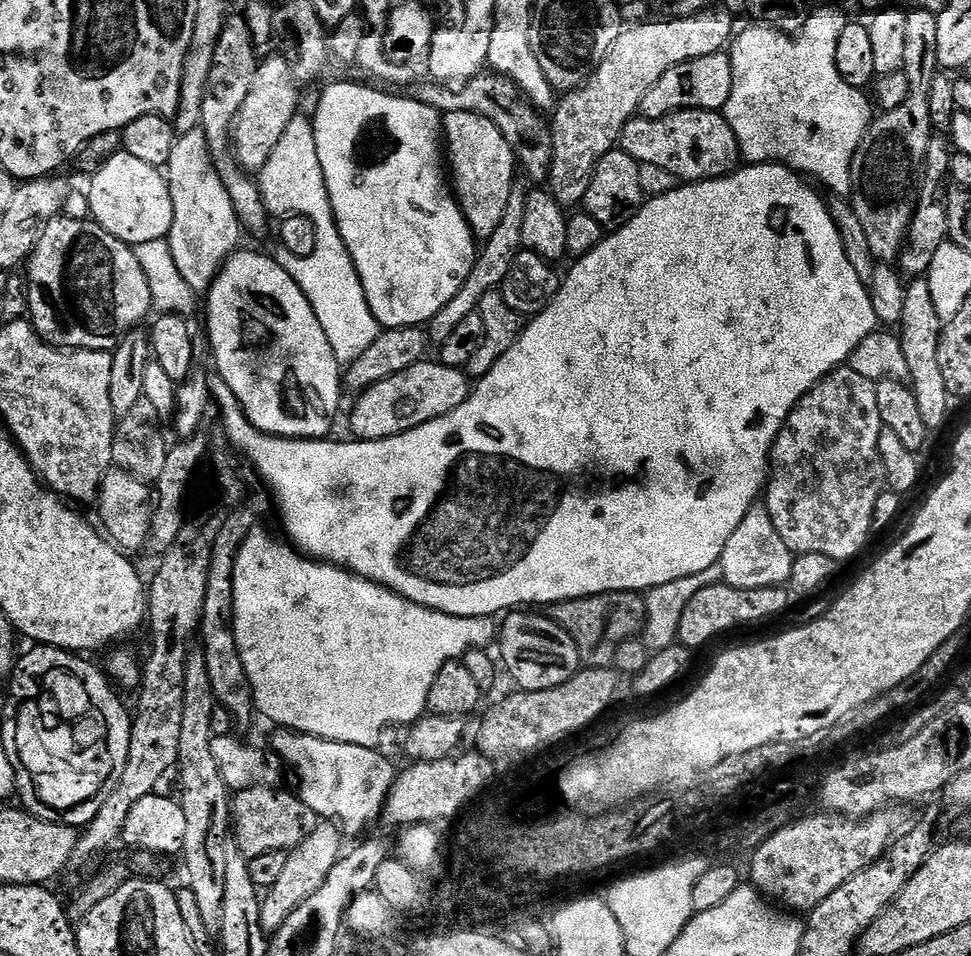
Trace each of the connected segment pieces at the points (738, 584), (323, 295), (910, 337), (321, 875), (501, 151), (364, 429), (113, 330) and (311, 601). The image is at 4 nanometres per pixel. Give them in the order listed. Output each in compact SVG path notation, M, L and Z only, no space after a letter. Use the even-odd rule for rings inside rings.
M754 506L746 518L742 518L738 530L730 534L730 542L726 542L726 550L722 550L719 563L724 575L723 583L732 588L758 590L787 585L792 579L793 559L794 553L786 546L786 542L782 542L782 534L774 530L767 507Z
M297 114L290 126L286 126L282 142L274 146L274 154L270 154L266 166L258 173L258 183L262 198L270 210L288 208L286 210L306 215L313 220L317 230L314 252L309 257L296 257L290 250L280 246L274 252L274 259L284 267L286 274L294 278L294 282L298 282L310 306L314 306L314 314L318 314L318 322L322 322L322 330L326 330L330 350L334 350L341 365L352 364L354 358L362 355L379 338L382 329L366 302L358 270L336 225L332 203L328 200L326 178L322 174L322 162L318 162L318 146L309 117Z
M915 277L905 287L905 291L902 316L898 325L898 337L908 363L910 386L918 401L918 411L920 411L928 429L936 430L946 420L948 400L950 401L946 380L938 363L938 342L944 322L938 318L934 300L931 297L930 286L925 277Z
M331 822L317 823L316 829L305 842L293 848L288 853L285 869L281 877L261 899L261 924L265 933L274 933L287 920L287 916L296 909L306 898L312 896L320 886L325 884L330 870L337 864L343 855L342 848L343 831ZM267 896L267 898L266 898Z
M477 112L443 113L442 140L446 145L446 164L450 169L454 195L464 211L466 222L477 241L488 240L502 222L506 202L510 202L510 194L517 183L516 153L510 142L506 142L502 130L498 130L490 118L482 118Z
M425 358L410 366L410 370L402 370L402 374L394 374L394 378L385 378L359 393L355 397L352 417L348 420L352 427L351 435L357 440L394 438L434 418L442 418L450 414L450 410L458 410L458 406L462 406L462 402L466 402L470 394L470 377L467 371L439 362L431 364L430 361L431 359Z
M63 214L54 217L42 230L31 256L26 261L27 268L26 316L32 321L32 329L53 348L81 348L113 353L128 332L141 327L140 319L150 312L146 274L142 274L142 266L138 266L135 251L107 233L91 218L79 220Z
M263 526L253 528L252 533L242 542L236 555L234 566L234 618L236 619L236 641L242 654L242 662L246 666L248 680L252 684L252 699L257 713L260 712L268 720L280 724L281 729L293 732L304 732L308 736L317 736L323 740L346 742L354 746L376 748L379 745L380 731L391 724L411 726L425 715L427 695L434 685L435 676L444 663L459 661L464 653L472 649L487 649L488 643L498 636L498 624L491 616L448 616L445 612L435 612L421 604L410 602L396 592L383 588L372 580L367 580L347 568L339 568L337 564L329 564L323 560L314 560L304 555L291 543L283 539L275 540Z

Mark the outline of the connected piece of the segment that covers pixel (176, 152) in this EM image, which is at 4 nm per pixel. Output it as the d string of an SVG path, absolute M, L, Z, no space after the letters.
M203 128L177 135L174 150L170 150L166 177L174 210L173 225L167 237L174 266L178 266L178 274L182 274L192 293L207 293L224 263L241 247L242 229L238 214L234 214L234 202L230 202L230 194L226 194L220 171L216 169Z

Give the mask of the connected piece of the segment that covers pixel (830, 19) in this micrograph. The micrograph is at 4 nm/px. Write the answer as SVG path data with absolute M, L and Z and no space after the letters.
M820 8L817 12L815 9L803 32L794 36L753 23L752 28L731 41L734 86L730 86L730 98L722 109L730 130L734 130L734 138L738 138L740 155L749 165L783 164L797 174L825 184L836 198L851 197L854 154L874 119L873 101L869 97L868 101L861 89L846 86L842 74L838 74L838 62L834 62L838 37L848 23L849 17L836 8Z

